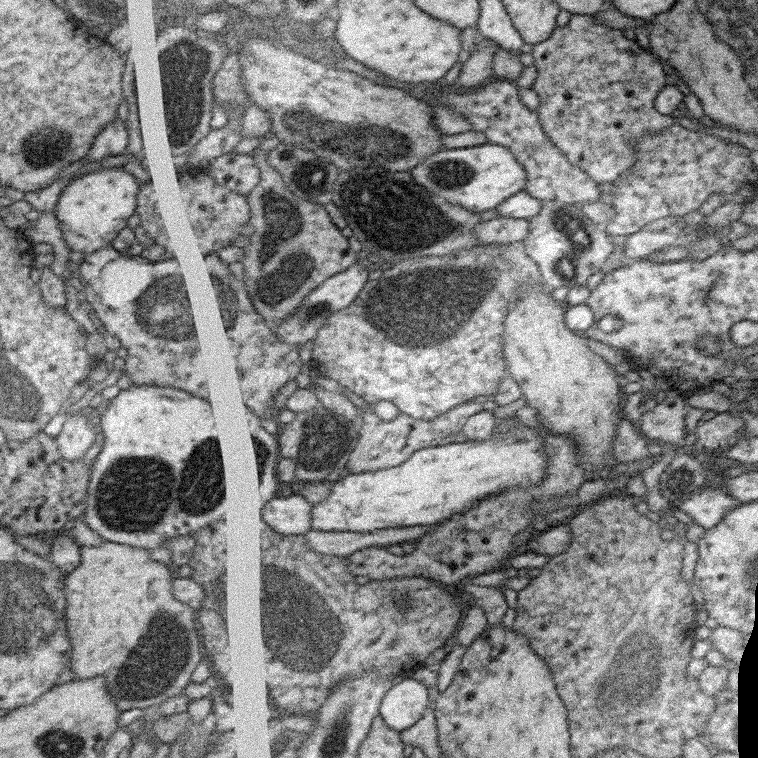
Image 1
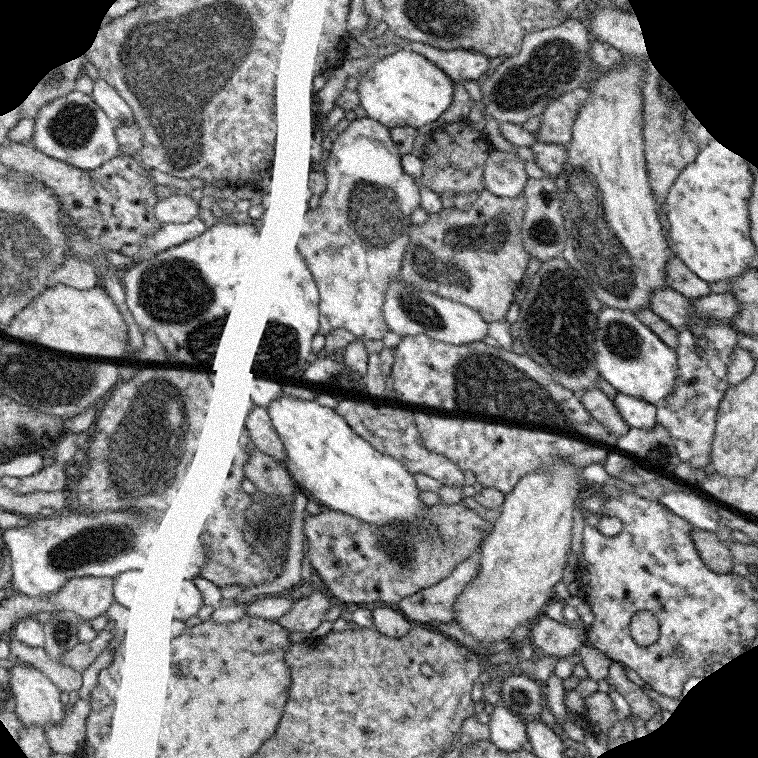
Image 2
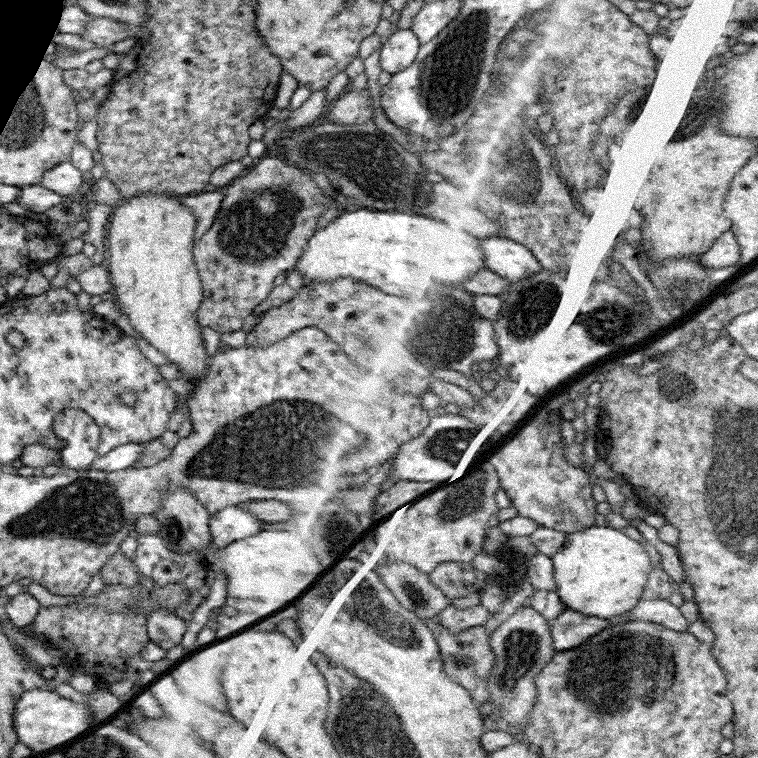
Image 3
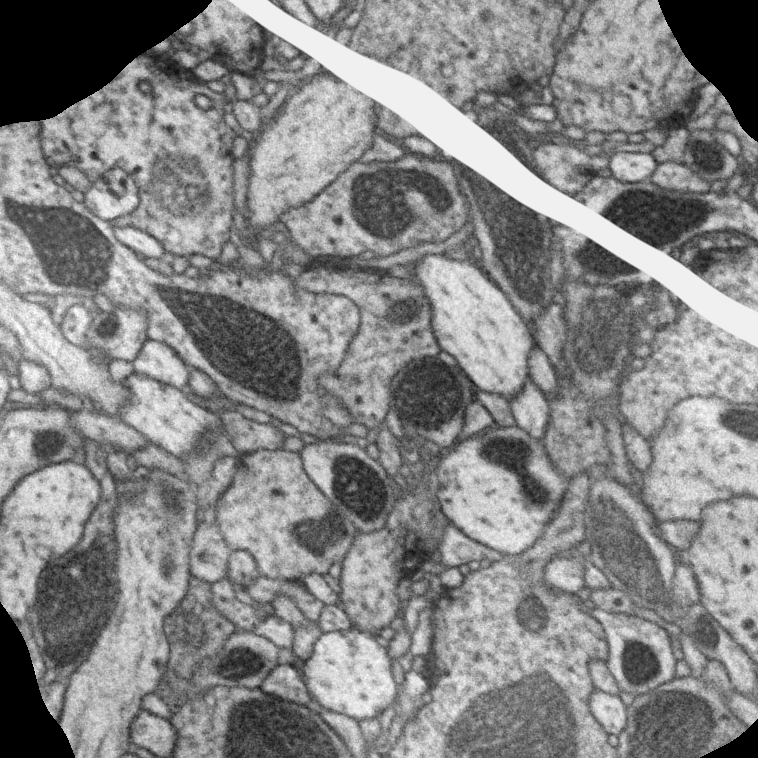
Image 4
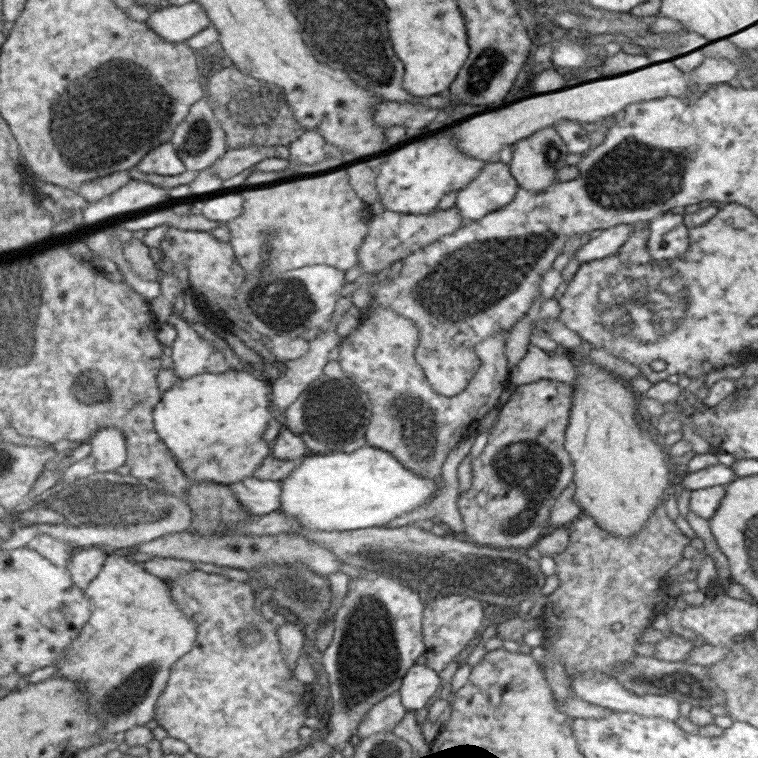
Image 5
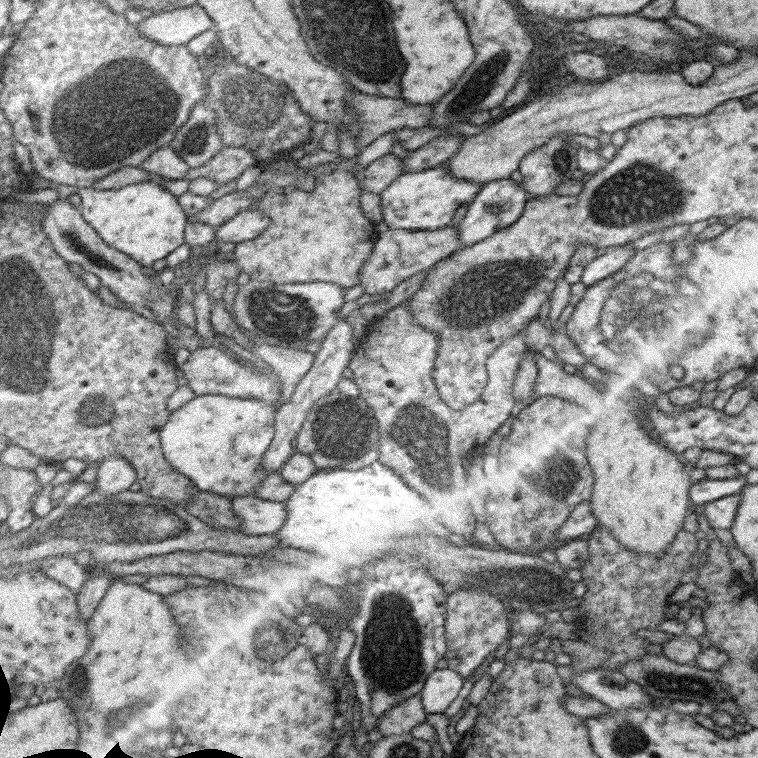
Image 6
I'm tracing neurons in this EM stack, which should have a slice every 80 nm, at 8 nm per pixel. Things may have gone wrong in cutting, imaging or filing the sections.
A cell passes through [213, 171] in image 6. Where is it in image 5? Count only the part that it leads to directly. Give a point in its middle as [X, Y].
[232, 165]

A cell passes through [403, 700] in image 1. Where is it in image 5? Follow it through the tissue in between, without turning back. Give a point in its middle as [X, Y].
[420, 685]

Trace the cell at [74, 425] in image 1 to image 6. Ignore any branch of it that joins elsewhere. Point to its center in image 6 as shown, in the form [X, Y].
[116, 475]

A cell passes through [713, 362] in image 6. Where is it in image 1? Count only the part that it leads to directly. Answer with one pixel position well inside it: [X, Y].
[666, 307]

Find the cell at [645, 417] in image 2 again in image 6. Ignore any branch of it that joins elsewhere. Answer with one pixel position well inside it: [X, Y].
[500, 204]

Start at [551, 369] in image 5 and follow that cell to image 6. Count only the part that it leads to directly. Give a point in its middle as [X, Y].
[552, 381]

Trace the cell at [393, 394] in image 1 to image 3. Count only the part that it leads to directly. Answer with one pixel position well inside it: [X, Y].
[287, 424]

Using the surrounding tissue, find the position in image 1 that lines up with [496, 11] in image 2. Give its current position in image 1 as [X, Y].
[84, 94]

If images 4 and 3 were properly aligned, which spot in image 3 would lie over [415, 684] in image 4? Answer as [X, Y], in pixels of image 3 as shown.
[653, 525]

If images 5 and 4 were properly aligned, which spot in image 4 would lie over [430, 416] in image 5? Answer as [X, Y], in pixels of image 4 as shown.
[381, 311]

